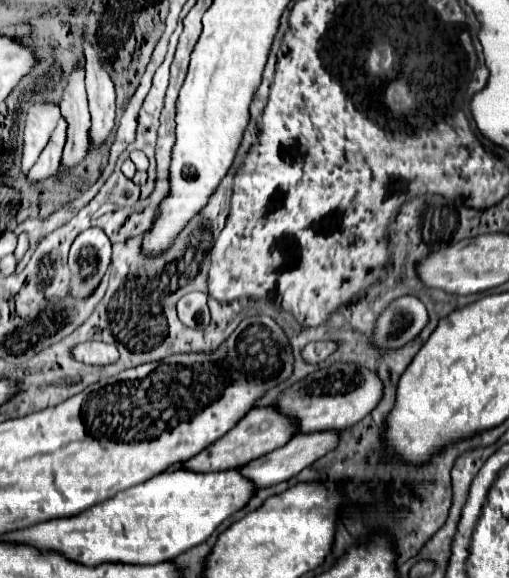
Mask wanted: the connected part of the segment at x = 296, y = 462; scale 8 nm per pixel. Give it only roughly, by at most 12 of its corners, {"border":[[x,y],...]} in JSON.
{"border":[[340,431],[294,435],[242,467],[258,487],[288,481],[328,451]]}

